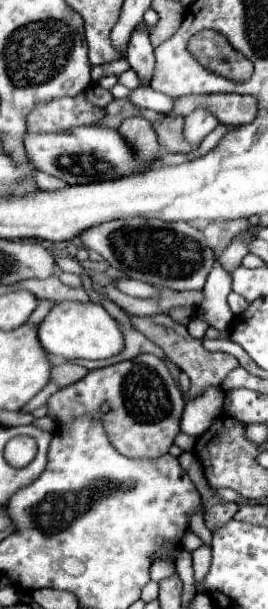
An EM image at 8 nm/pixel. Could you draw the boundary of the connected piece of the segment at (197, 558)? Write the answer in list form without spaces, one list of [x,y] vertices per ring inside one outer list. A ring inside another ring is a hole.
[[[203,543],[191,555],[193,555],[193,569],[195,569],[195,585],[199,585],[199,581],[203,581],[203,577],[207,575],[207,569],[211,563],[211,547]]]

